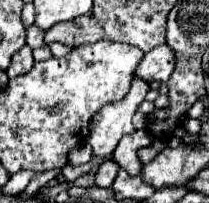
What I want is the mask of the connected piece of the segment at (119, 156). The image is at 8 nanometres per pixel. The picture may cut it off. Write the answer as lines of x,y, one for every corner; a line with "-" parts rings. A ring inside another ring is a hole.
135,130
133,134
129,136
123,136
113,152
113,160
125,168
129,174
139,174
141,172
141,164
139,164
139,158
137,158
137,150
141,146
147,146
153,142
153,136
149,136
147,130

